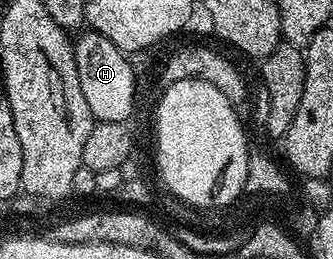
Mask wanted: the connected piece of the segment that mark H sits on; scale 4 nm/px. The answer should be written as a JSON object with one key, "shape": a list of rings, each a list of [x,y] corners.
{"shape":[[[85,30],[74,43],[78,76],[92,116],[98,122],[127,122],[135,104],[137,79],[126,53],[117,49],[107,37],[92,30]]]}

